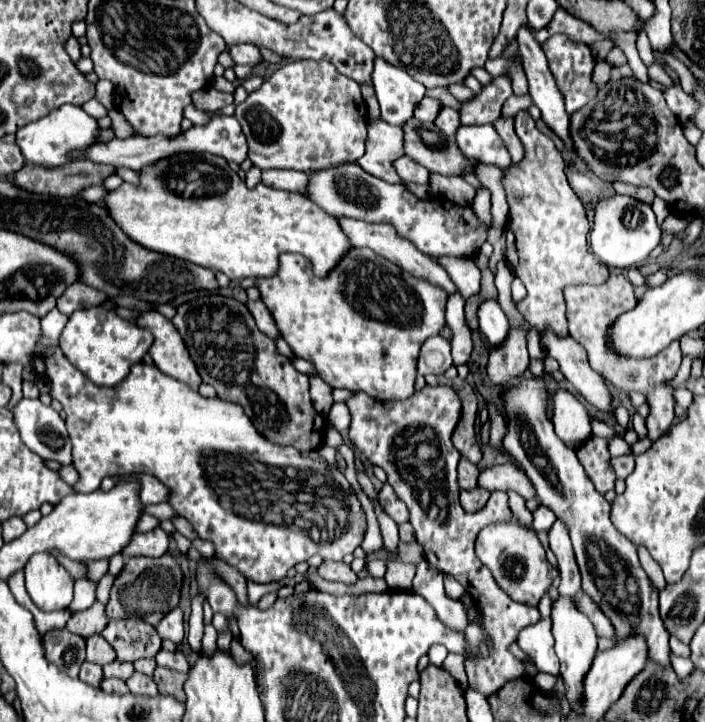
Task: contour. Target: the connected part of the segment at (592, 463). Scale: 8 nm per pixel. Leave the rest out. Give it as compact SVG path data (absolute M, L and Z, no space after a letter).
M599 436L587 438L579 446L577 456L599 494L605 494L615 488L615 474L609 468L611 456L609 456L609 450L607 450L607 444L603 438L599 438Z

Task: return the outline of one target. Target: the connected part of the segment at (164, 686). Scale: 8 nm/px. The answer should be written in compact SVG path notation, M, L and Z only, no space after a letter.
M157 668L155 670L155 684L159 688L159 694L171 694L175 700L183 702L185 700L185 692L183 692L183 682L185 682L185 674L173 672L173 670L165 670L165 668Z

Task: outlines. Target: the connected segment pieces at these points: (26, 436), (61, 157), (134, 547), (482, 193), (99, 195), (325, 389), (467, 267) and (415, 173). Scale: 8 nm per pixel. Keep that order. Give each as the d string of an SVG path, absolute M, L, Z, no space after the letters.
M21 398L11 408L11 414L23 444L35 454L47 460L57 460L63 466L71 464L71 440L59 412L45 406L41 400Z
M63 104L63 108L57 108L55 112L49 112L47 116L23 126L17 132L17 144L23 152L25 162L31 162L41 168L57 168L73 162L71 160L73 152L83 152L83 148L97 144L99 134L101 128L93 116L89 116L81 106Z
M159 526L145 532L145 534L135 534L131 538L131 544L127 544L127 548L123 548L123 556L131 558L131 556L163 556L167 552L169 546L169 536L167 532L163 532Z
M477 188L474 201L472 203L472 208L477 214L477 218L481 220L484 224L487 224L489 228L491 227L491 194L490 191L485 188Z
M89 186L89 188L83 190L81 196L83 196L87 202L101 202L105 194L107 194L107 188L105 188L105 186Z
M311 374L309 376L309 384L311 384L311 402L315 406L315 410L323 416L329 414L331 406L333 406L333 398L331 398L331 386L325 384L319 376Z
M439 258L439 264L447 270L455 286L459 288L459 294L465 298L471 298L479 292L479 280L481 272L475 266L473 260L459 260L459 258Z
M401 156L399 160L395 160L395 168L397 168L399 178L405 184L409 184L409 182L429 184L429 172L427 172L427 168L423 168L421 164L415 164L415 160L411 160L409 156Z

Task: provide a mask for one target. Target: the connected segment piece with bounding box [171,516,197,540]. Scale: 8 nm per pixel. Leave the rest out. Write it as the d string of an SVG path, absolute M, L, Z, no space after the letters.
M175 516L175 520L171 520L173 522L173 526L175 526L175 530L177 532L181 532L183 536L187 536L189 540L195 540L197 538L197 534L195 534L195 530L191 528L191 524L183 518L183 516Z

